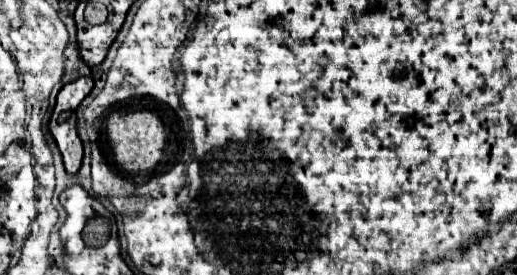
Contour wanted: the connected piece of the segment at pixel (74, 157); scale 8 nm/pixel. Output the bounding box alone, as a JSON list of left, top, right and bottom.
[61,149,81,173]

